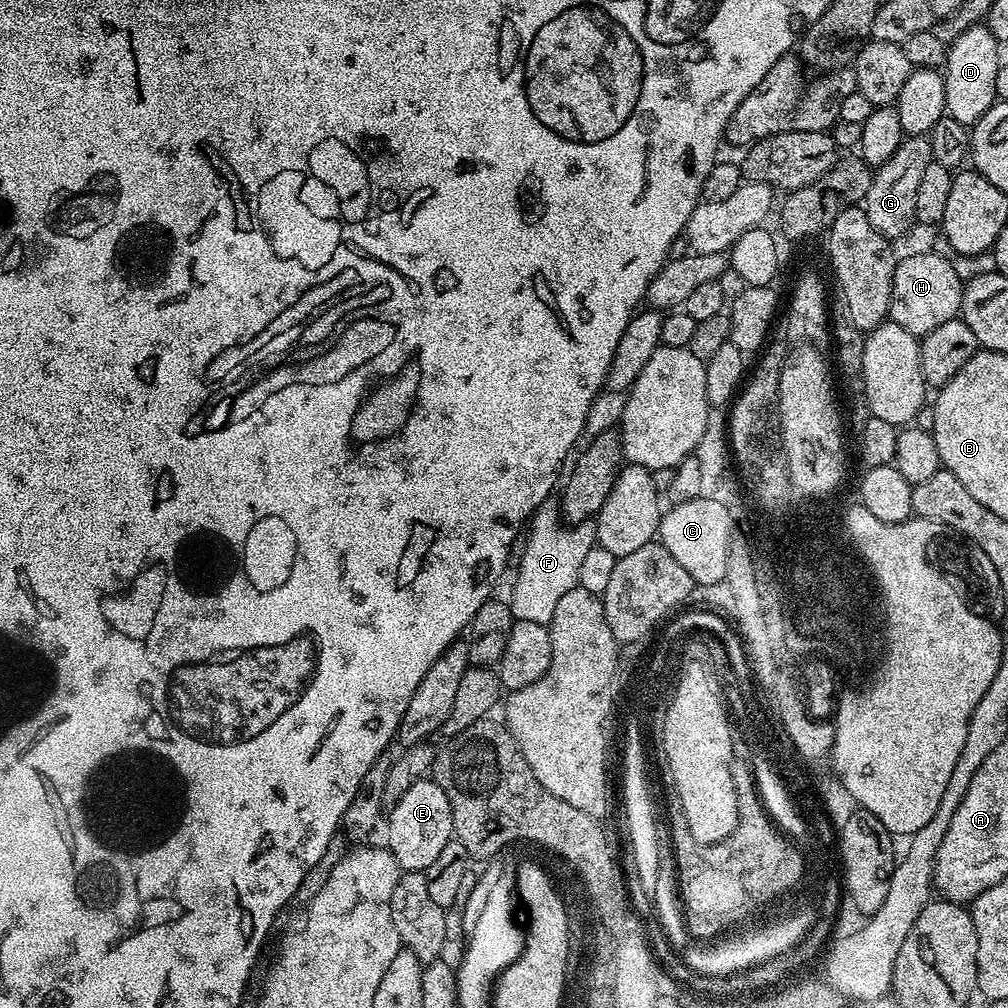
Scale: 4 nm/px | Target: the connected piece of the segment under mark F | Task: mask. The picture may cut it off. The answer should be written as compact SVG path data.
M549 498L532 515L523 544L524 557L520 560L520 569L516 572L516 585L512 588L512 600L510 599L512 615L516 620L551 625L554 606L558 606L566 590L579 585L586 553L597 547L595 523L592 520L584 520L581 524L566 526L557 501Z

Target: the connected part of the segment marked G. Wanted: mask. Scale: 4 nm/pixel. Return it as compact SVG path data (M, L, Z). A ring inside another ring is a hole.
M927 135L909 136L894 150L894 154L872 173L870 190L867 191L862 207L874 230L886 237L897 238L908 232L916 220L914 202L918 198L918 186L926 174L926 166L932 162L932 151Z

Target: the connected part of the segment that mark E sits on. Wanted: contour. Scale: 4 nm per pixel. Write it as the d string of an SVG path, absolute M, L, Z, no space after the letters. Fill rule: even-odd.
M425 778L414 782L393 808L387 809L388 841L386 847L394 854L401 869L406 872L424 872L433 864L438 854L453 839L452 811L450 798L446 798L446 790L438 786L435 780Z

